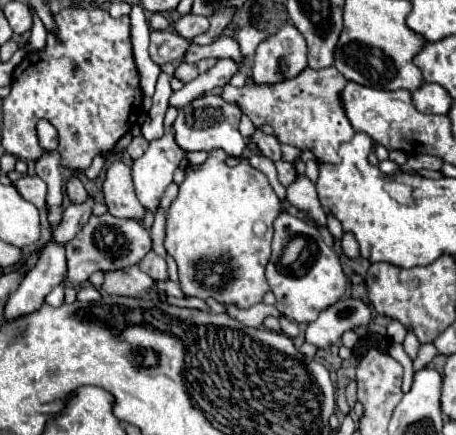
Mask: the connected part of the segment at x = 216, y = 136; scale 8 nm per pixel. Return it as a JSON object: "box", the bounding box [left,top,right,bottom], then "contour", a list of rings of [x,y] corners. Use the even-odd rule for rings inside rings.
{"box":[173,94,247,158],"contour":[[[209,94],[203,98],[197,98],[189,102],[185,108],[179,110],[179,116],[173,122],[175,130],[175,142],[185,150],[185,152],[195,152],[195,150],[225,150],[229,156],[239,158],[247,146],[247,140],[239,132],[239,118],[241,110],[235,104],[227,104],[221,100],[217,94]]]}

